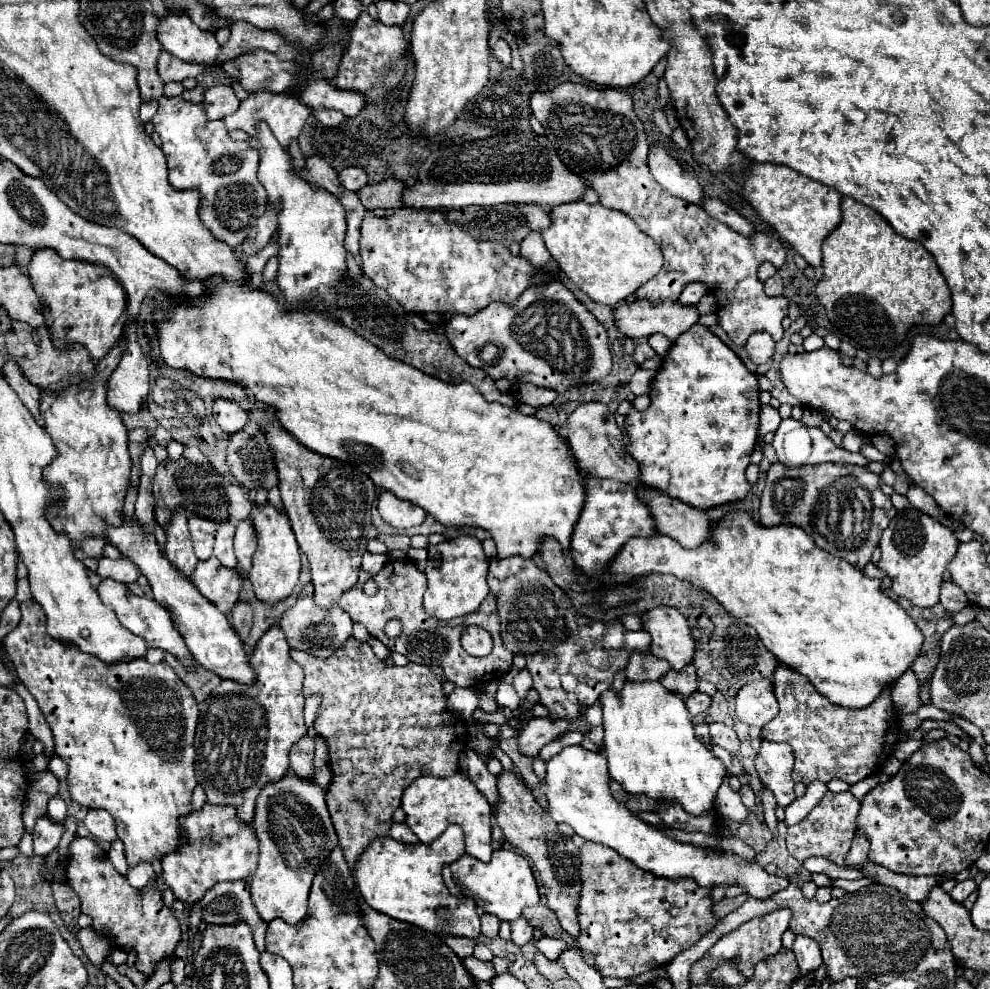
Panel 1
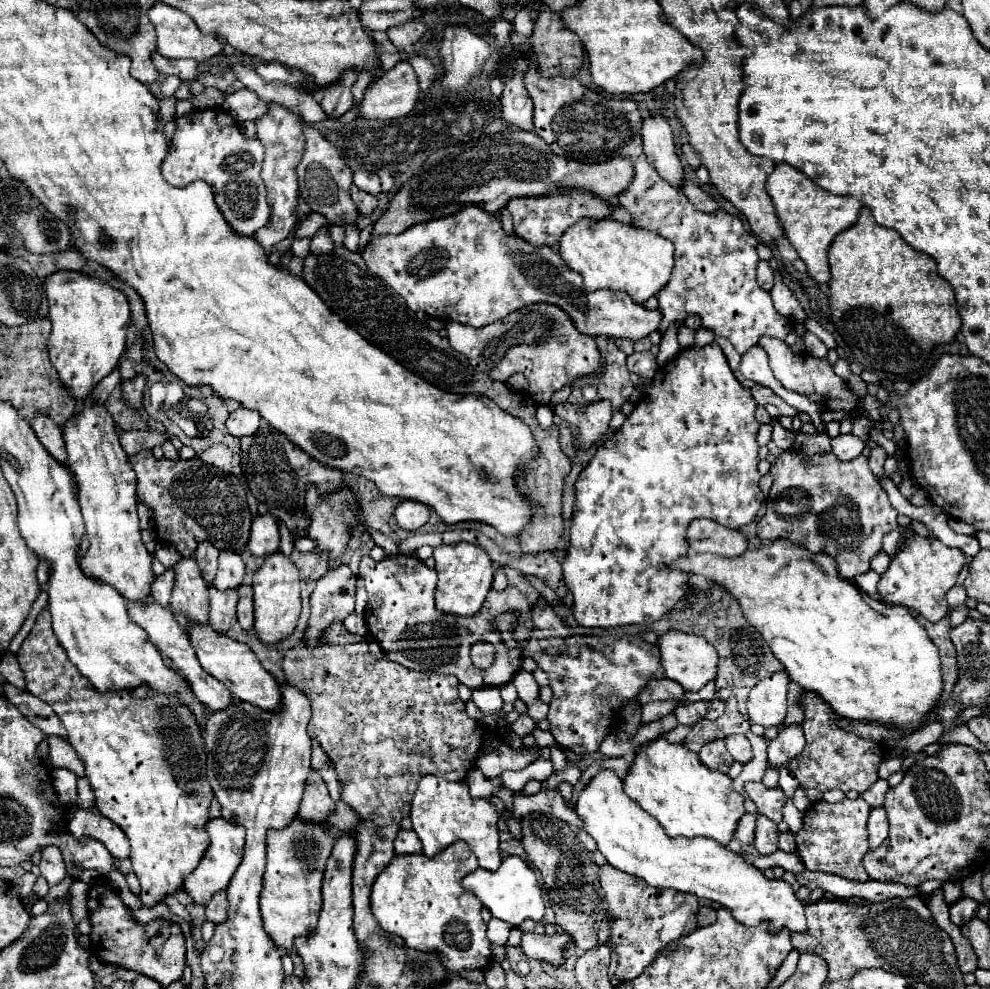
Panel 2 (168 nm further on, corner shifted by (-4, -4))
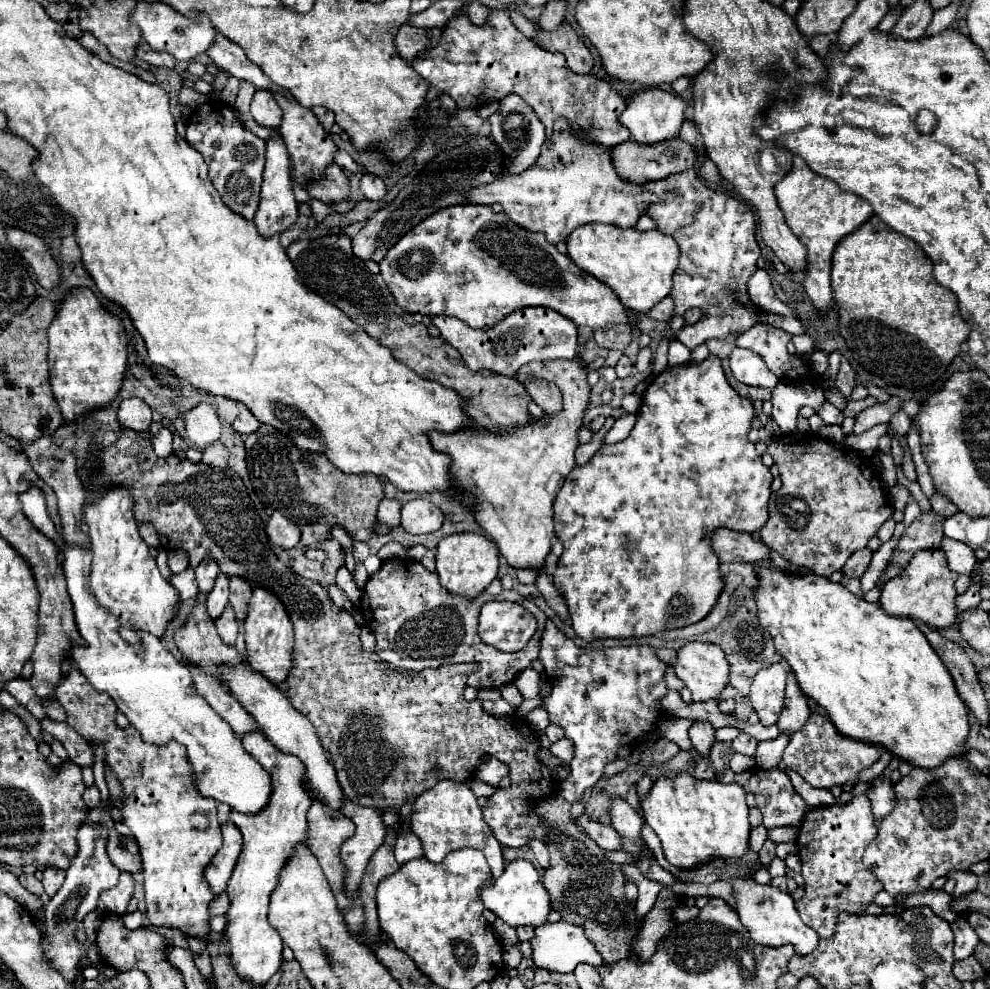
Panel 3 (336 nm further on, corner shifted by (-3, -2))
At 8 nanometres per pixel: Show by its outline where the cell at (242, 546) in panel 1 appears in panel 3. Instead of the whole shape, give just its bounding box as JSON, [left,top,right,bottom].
[266,511,300,547]

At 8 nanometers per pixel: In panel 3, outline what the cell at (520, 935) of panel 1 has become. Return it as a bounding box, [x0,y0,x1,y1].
[530,921,604,973]

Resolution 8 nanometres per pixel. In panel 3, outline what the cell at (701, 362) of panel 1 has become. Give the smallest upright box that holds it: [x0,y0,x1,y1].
[554,355,772,641]

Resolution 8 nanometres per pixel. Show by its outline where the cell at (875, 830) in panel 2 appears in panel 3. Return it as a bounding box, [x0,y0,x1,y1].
[866,777,896,823]

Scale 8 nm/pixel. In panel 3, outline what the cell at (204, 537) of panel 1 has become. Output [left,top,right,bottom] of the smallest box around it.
[196,559,218,593]

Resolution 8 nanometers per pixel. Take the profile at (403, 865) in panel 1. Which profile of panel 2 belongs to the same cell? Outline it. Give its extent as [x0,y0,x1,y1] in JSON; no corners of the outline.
[371,841,491,973]

